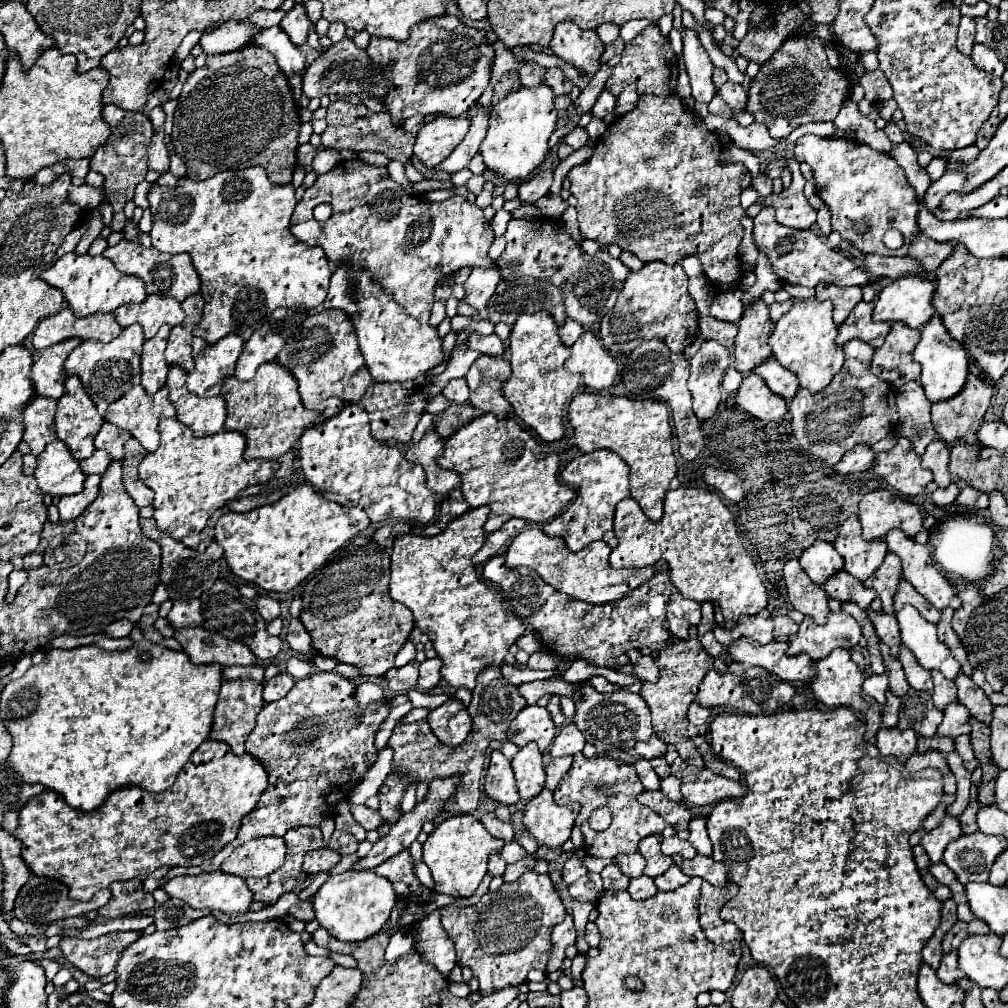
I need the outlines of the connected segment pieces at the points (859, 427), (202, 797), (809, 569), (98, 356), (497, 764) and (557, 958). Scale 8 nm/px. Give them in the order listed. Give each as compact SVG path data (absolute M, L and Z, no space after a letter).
M851 339L843 345L843 351L845 367L841 369L841 375L837 375L841 389L825 389L817 395L801 389L789 403L791 429L799 445L829 465L835 465L841 455L853 449L857 443L873 445L885 439L899 423L897 405L891 405L889 401L893 387L871 373L871 357L875 349L865 341Z
M207 739L189 757L189 763L185 763L169 791L151 795L141 787L125 785L121 789L115 789L113 795L109 795L109 799L99 809L77 811L69 807L65 799L57 795L57 791L47 789L41 795L29 799L29 803L25 803L25 807L19 811L19 825L13 837L23 843L21 859L25 861L25 865L29 865L33 875L59 879L69 887L71 899L89 901L99 889L105 889L115 881L147 879L159 867L189 867L201 865L203 861L211 859L237 837L241 819L249 811L253 811L265 787L267 775L261 763L257 763L251 755L237 757L233 755L233 751L229 751L229 747L225 747L225 743Z
M821 539L803 551L803 555L799 557L799 563L803 571L809 575L809 579L817 585L825 585L829 577L833 577L843 569L841 555L837 555L831 543Z
M131 325L121 331L119 337L115 337L111 343L101 343L101 341L83 341L71 355L65 359L65 373L67 375L77 375L87 391L87 395L93 399L99 415L105 415L107 407L115 403L125 391L129 391L133 385L141 381L139 375L139 359L141 359L141 347L143 347L143 331L137 325Z
M501 751L491 753L491 763L485 775L485 793L489 799L503 805L513 805L519 801L511 763Z
M567 915L565 921L559 923L559 927L553 927L553 933L551 933L553 951L551 951L551 957L547 961L547 973L561 969L561 963L565 961L565 949L569 945L575 945L575 937L577 937L577 931L575 931L571 915Z

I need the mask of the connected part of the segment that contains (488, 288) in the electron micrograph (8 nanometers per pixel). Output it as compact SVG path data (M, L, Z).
M475 269L471 271L467 283L465 283L465 303L469 303L473 309L479 311L481 319L489 319L487 303L495 293L495 287L501 281L501 273L497 269Z

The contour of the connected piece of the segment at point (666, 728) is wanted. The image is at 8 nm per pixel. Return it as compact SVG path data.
M695 627L689 629L689 639L687 641L671 639L667 643L667 647L659 651L659 655L655 657L655 663L659 665L661 679L655 685L653 683L645 683L643 691L641 691L641 697L647 699L647 705L651 709L655 735L661 741L669 743L669 745L679 745L681 741L687 741L687 725L689 725L687 709L695 699L695 693L691 689L695 685L699 685L705 679L707 671L711 671L711 669L715 669L721 675L725 675L727 673L727 663L721 657L713 659L711 655L707 655L703 651L703 647L699 642L698 631Z

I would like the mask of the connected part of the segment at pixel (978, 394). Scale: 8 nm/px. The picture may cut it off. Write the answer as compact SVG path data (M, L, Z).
M969 375L965 391L961 391L957 399L935 403L931 409L939 439L947 443L947 447L957 445L959 441L973 445L977 441L977 429L983 423L983 415L987 413L989 403L991 387L983 379Z

